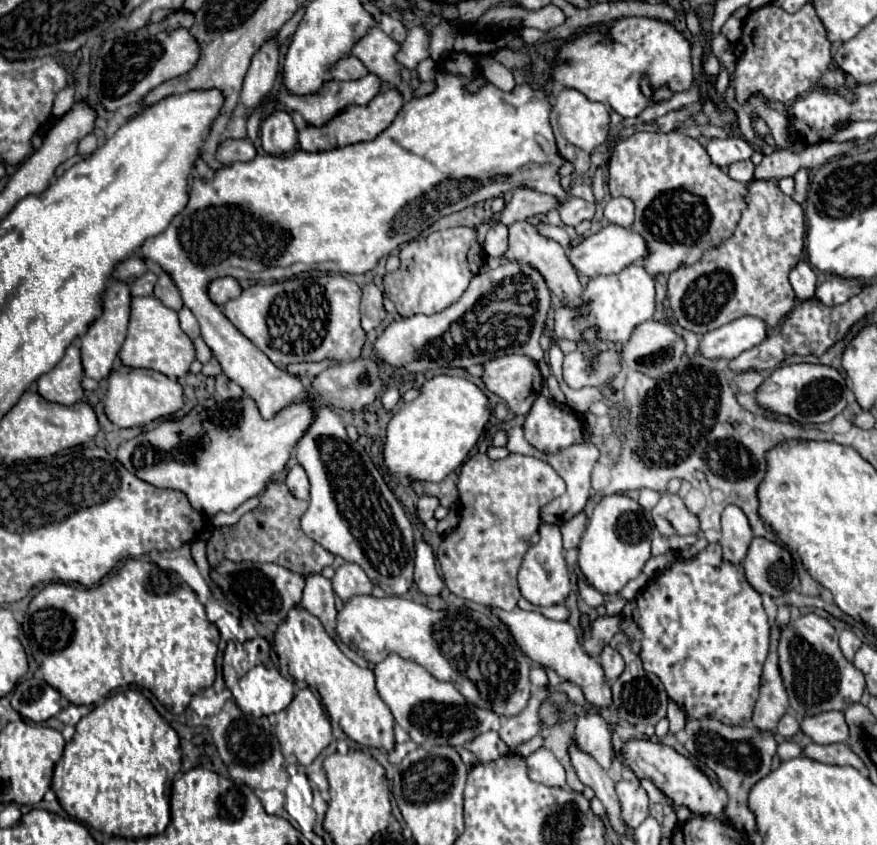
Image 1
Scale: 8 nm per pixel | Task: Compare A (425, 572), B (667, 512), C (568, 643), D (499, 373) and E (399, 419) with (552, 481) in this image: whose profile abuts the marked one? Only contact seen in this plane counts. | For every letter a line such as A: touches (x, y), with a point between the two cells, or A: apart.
A: touches (443, 580)
B: apart
C: touches (502, 608)
D: apart
E: touches (465, 459)

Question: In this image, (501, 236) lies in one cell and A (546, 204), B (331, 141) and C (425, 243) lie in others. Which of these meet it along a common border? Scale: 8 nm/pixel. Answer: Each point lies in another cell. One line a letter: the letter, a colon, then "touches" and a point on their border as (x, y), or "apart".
A: touches (502, 223)
B: apart
C: touches (484, 248)

